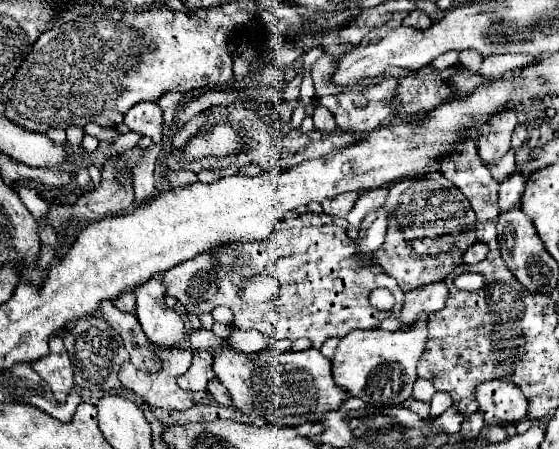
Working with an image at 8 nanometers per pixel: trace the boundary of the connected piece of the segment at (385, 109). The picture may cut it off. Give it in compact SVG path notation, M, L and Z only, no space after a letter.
M328 55L320 57L314 65L312 65L312 73L318 75L318 81L316 81L316 97L318 101L334 115L336 119L336 125L338 129L342 131L354 131L354 133L368 133L380 125L384 125L396 111L398 103L396 103L396 89L398 89L398 77L384 77L380 83L376 85L368 85L368 87L362 87L362 89L348 89L348 93L336 93L336 95L328 95L328 87L324 89L324 81L328 75L328 63L332 63L332 59L328 59Z

